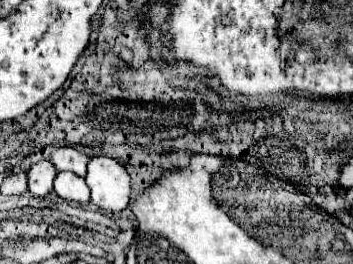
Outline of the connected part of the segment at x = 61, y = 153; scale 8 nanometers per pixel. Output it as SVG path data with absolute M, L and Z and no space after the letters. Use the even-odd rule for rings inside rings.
M62 147L62 149L52 151L50 161L54 163L54 167L58 171L72 171L80 177L86 177L86 165L88 165L90 157L72 147Z

